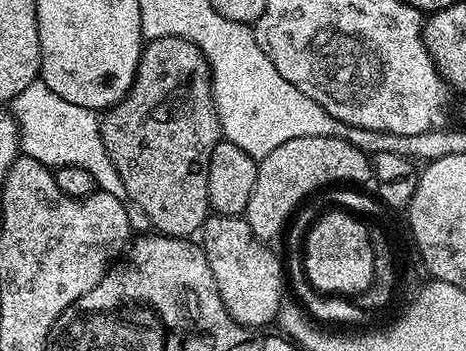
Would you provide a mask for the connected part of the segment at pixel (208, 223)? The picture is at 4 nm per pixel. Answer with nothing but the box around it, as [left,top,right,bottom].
[199,213,287,329]

